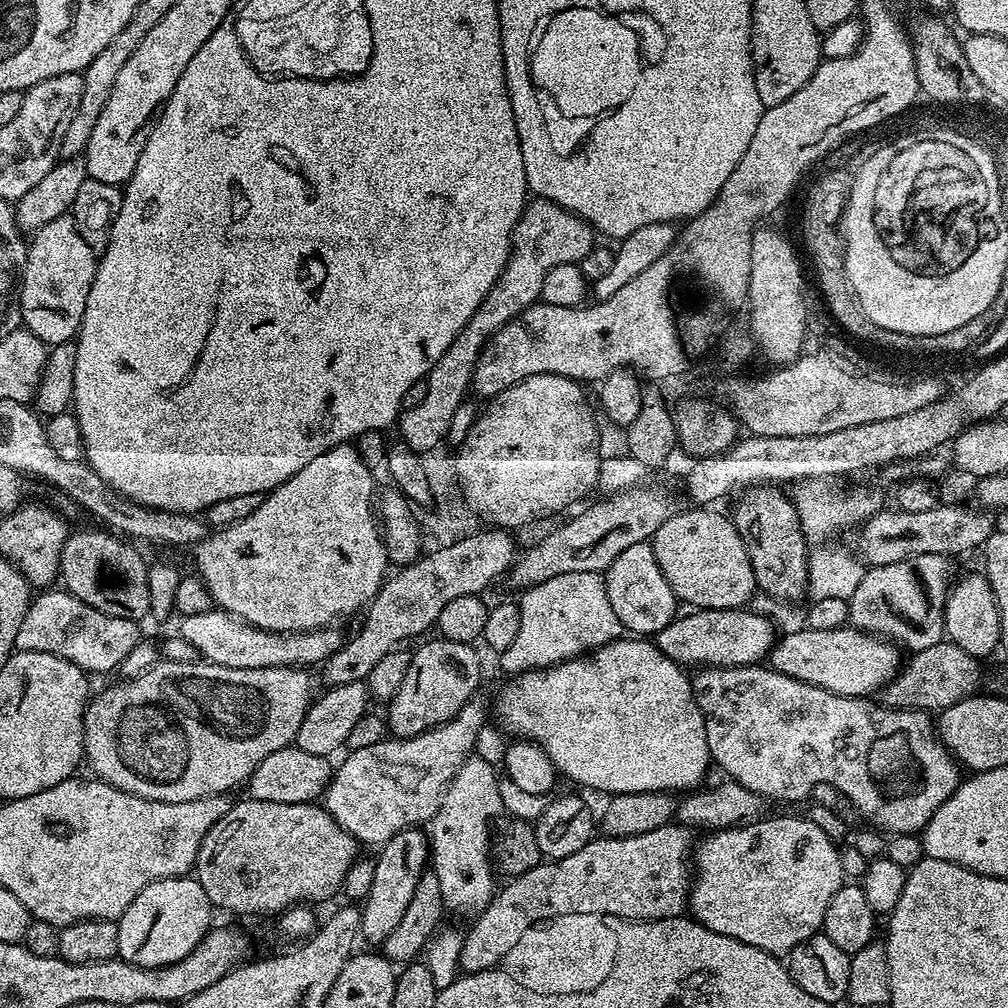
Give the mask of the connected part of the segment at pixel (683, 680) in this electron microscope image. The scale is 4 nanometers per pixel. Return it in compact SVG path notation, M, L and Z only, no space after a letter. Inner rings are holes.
M621 638L604 644L592 652L577 656L575 660L563 660L550 668L533 668L531 672L519 673L500 692L496 700L496 720L512 735L512 738L527 738L542 749L550 758L561 777L569 776L576 784L584 788L593 788L596 792L608 792L612 796L618 794L638 794L639 792L683 793L685 790L696 790L705 783L704 775L710 769L708 755L708 739L704 715L696 701L696 693L692 690L692 682L681 665L675 664L662 650L658 650L655 642L648 638Z

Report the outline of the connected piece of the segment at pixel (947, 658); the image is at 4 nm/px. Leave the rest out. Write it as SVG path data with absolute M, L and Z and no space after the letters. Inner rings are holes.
M945 638L926 650L911 653L895 678L882 690L883 703L890 708L916 708L920 712L939 714L967 696L977 695L984 684L981 661L966 654L962 646Z

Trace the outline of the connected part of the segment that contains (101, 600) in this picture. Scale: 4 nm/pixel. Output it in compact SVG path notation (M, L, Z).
M108 530L100 532L76 532L73 531L60 555L60 575L59 579L64 580L63 587L77 596L86 606L94 610L102 610L102 614L113 616L114 618L130 618L131 620L143 621L143 616L149 615L150 606L150 586L146 586L148 577L148 564L140 557L140 552L135 543L121 538Z

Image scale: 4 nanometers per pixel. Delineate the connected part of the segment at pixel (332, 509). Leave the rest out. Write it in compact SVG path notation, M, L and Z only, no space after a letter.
M351 443L339 444L326 454L318 454L314 462L309 462L307 466L302 466L298 474L294 474L290 479L278 485L274 491L267 493L261 499L258 510L242 522L234 522L234 526L213 531L200 544L195 545L196 569L195 575L210 590L215 607L224 609L230 614L244 620L247 624L252 624L255 628L261 628L267 632L312 632L316 628L327 628L335 625L335 620L340 620L343 616L352 616L356 611L367 609L368 603L378 594L378 590L384 584L390 572L390 561L388 551L384 545L382 529L378 523L377 513L374 511L374 492L372 496L372 472L368 469L366 461L360 457L360 452Z

